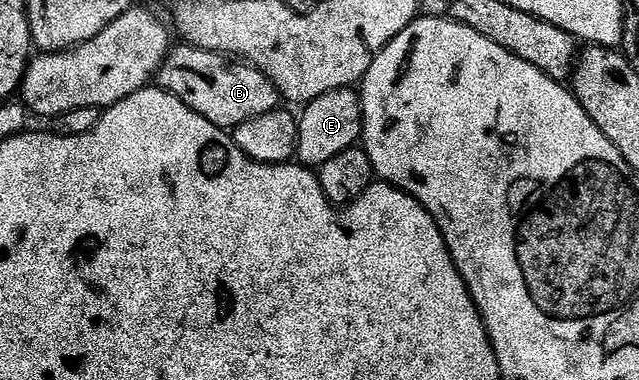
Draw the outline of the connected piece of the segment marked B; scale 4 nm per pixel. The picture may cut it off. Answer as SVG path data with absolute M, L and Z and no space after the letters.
M189 44L181 48L183 50L175 49L167 57L156 75L156 82L161 89L175 94L188 104L188 108L204 116L204 120L230 132L256 116L279 109L280 95L276 84L272 84L264 72L241 60L231 61L227 55L217 54L214 50L199 50Z

